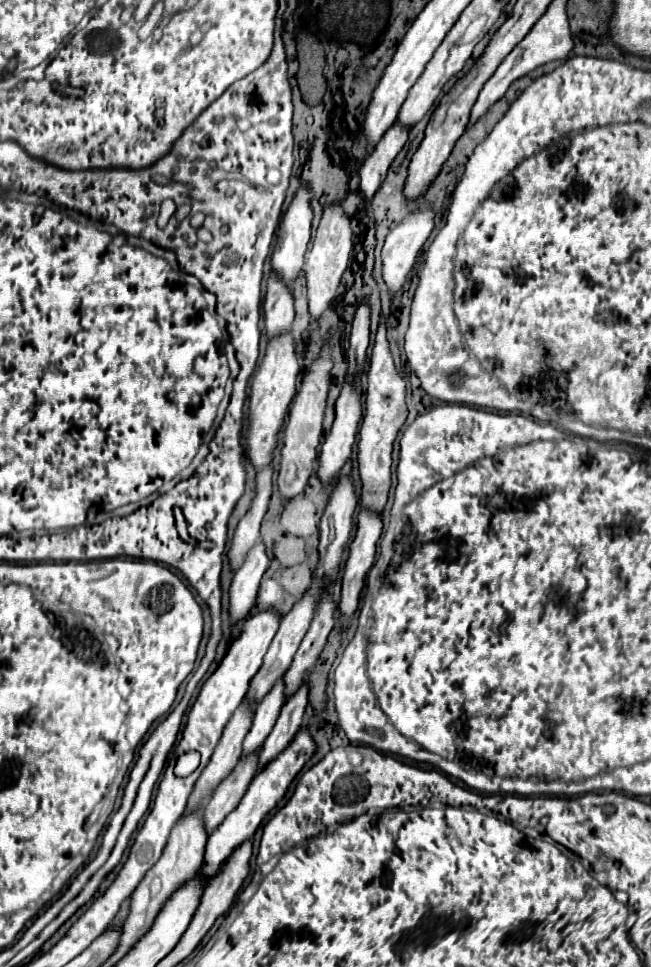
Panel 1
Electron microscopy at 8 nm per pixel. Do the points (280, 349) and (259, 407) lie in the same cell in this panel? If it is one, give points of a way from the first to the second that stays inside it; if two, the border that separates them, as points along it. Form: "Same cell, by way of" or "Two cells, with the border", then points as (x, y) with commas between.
Same cell, by way of (276, 392)

